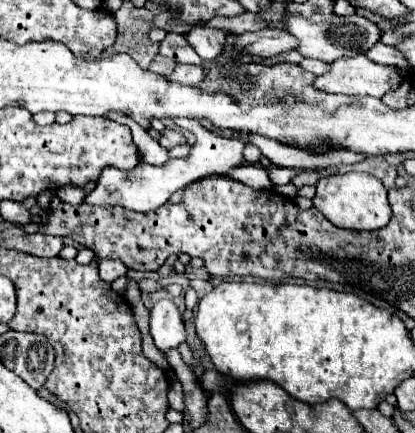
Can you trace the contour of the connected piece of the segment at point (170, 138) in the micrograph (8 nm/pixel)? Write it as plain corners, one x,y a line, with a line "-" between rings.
164,129
160,133
160,145
170,149
174,145
186,145
186,137
180,131
172,131
172,129

